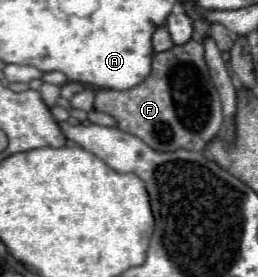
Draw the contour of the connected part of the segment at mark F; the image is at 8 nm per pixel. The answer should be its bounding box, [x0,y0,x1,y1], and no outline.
[93,41,223,151]

